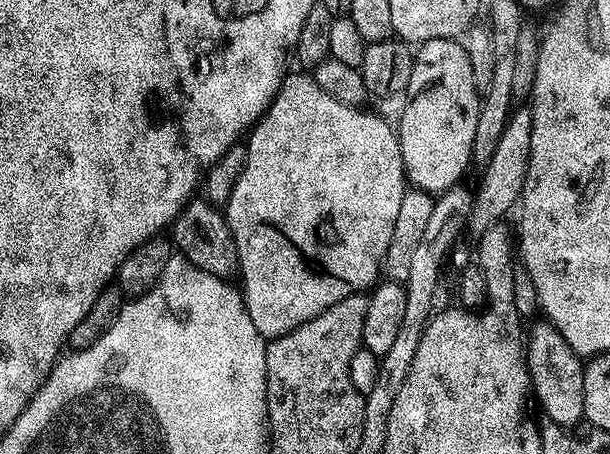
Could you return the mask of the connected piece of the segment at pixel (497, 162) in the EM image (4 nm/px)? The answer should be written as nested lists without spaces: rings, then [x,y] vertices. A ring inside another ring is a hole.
[[[515,107],[508,119],[497,133],[498,141],[492,144],[492,162],[481,169],[482,181],[478,184],[478,192],[473,195],[474,208],[470,211],[469,231],[480,234],[488,230],[488,226],[499,223],[510,207],[517,205],[522,199],[522,191],[528,174],[528,158],[532,150],[533,114],[529,107]]]

